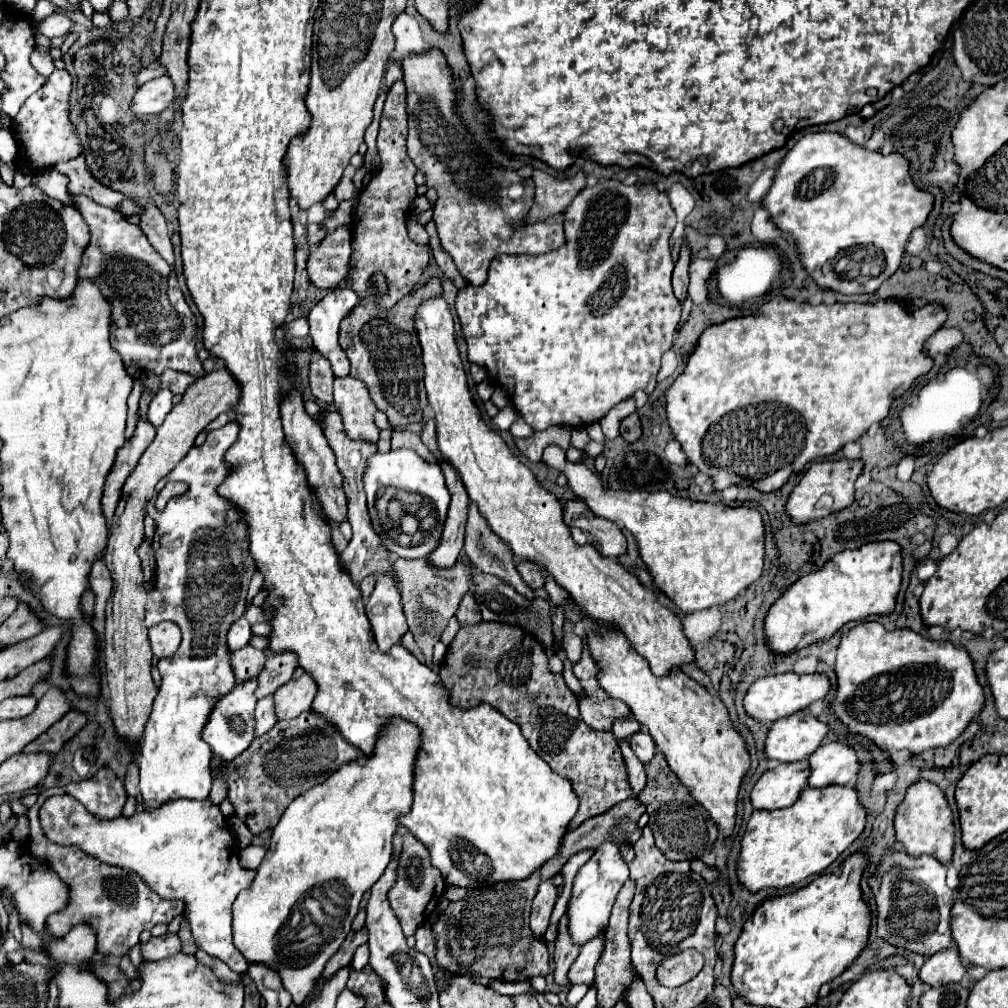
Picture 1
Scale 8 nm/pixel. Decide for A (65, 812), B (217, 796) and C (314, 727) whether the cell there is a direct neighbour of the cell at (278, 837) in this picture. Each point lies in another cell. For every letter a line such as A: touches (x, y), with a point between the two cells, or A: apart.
A: touches (232, 920)
B: apart
C: touches (310, 789)

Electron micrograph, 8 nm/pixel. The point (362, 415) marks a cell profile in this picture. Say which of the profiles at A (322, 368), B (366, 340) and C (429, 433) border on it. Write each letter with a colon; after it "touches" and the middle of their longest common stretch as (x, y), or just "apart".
A: touches (332, 392)
B: touches (366, 388)
C: apart

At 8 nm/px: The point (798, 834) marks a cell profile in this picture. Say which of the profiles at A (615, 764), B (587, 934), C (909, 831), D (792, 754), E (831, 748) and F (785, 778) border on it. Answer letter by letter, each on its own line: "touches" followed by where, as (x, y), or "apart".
A: apart
B: apart
C: apart
D: apart
E: touches (829, 785)
F: touches (783, 807)

